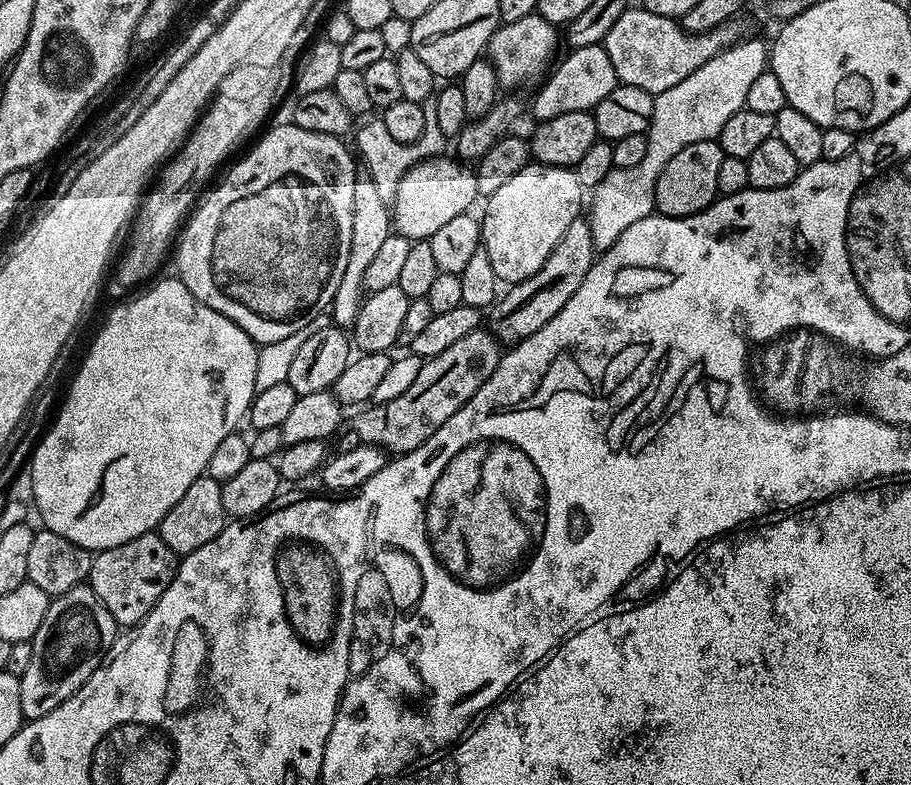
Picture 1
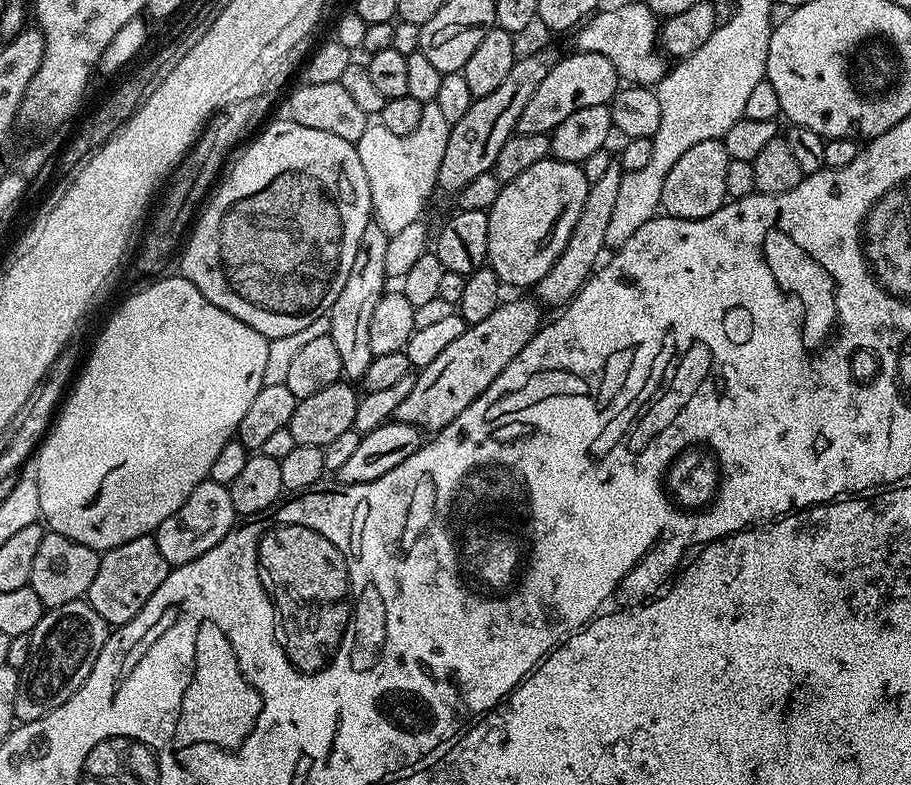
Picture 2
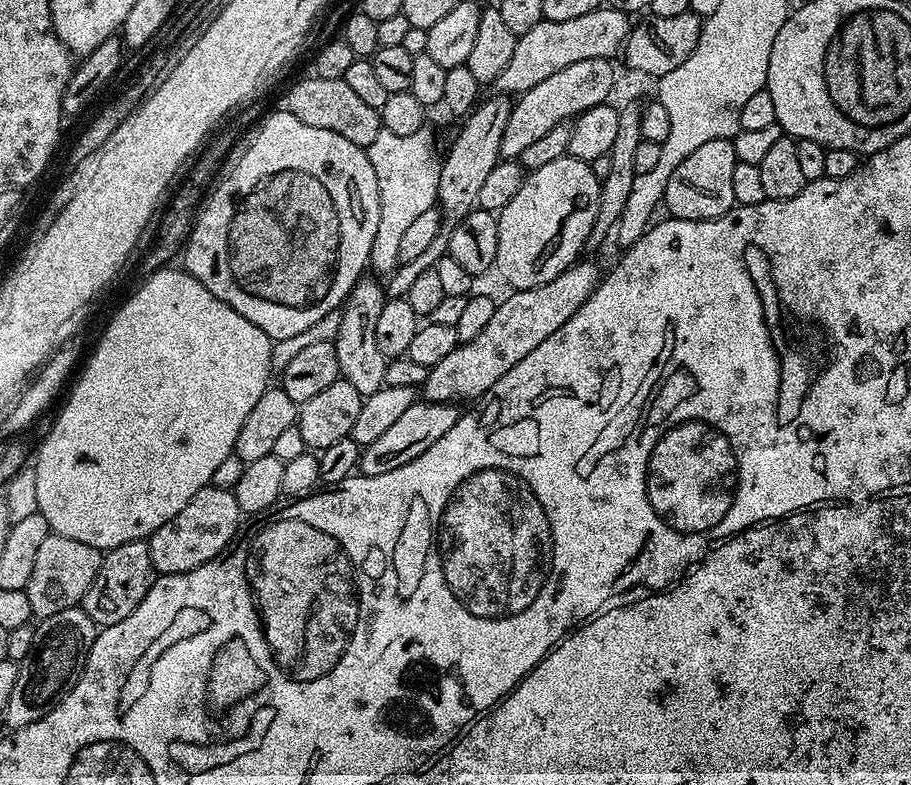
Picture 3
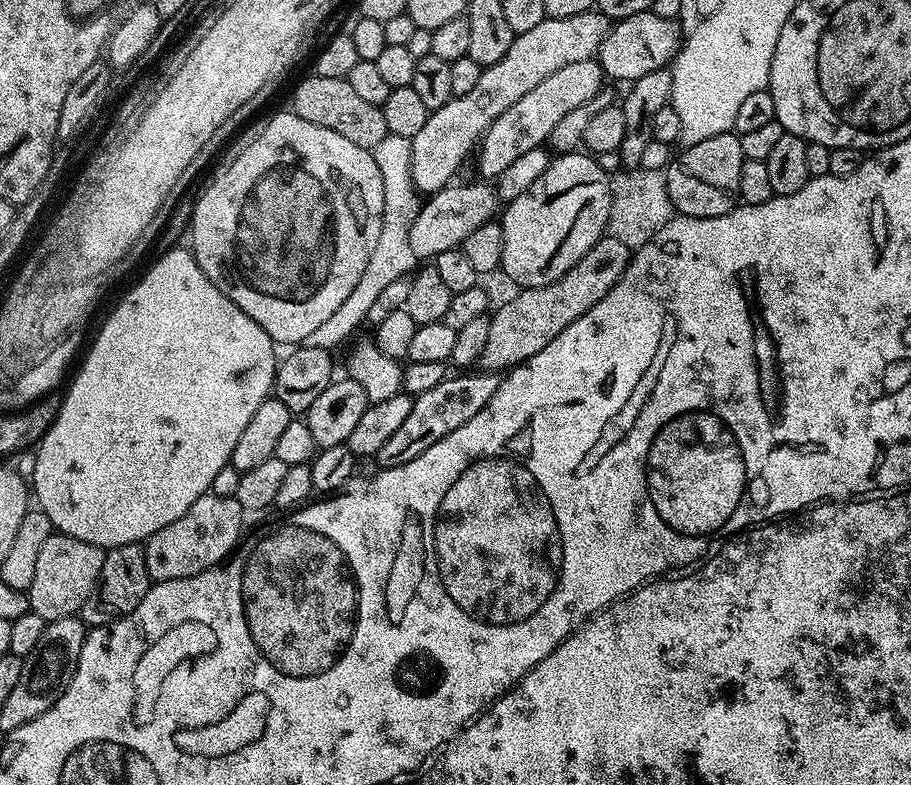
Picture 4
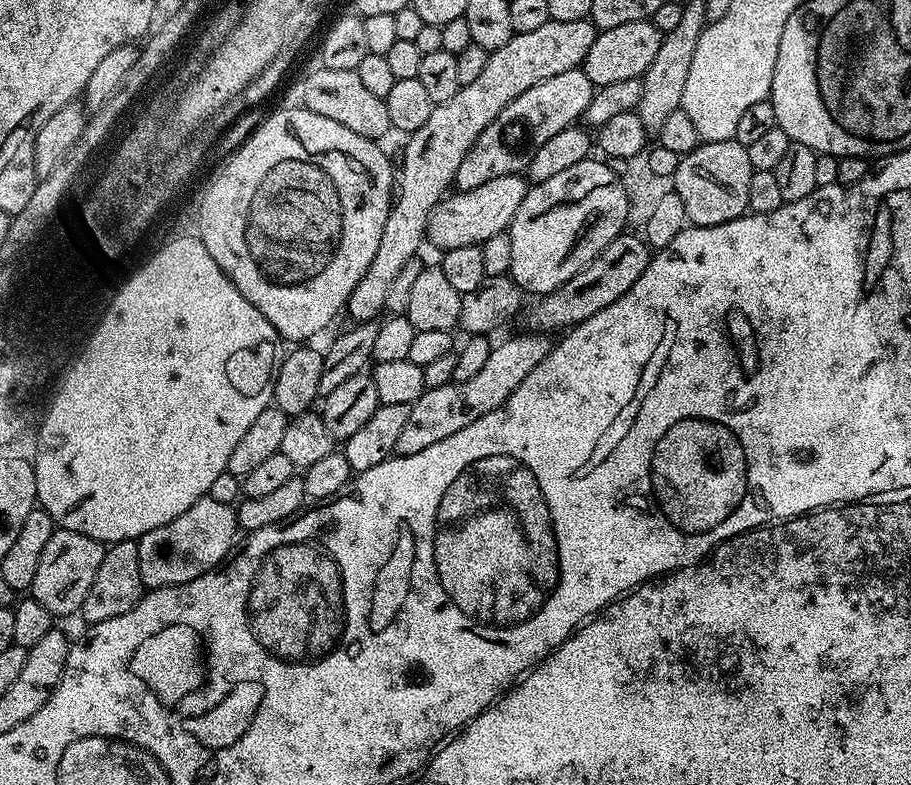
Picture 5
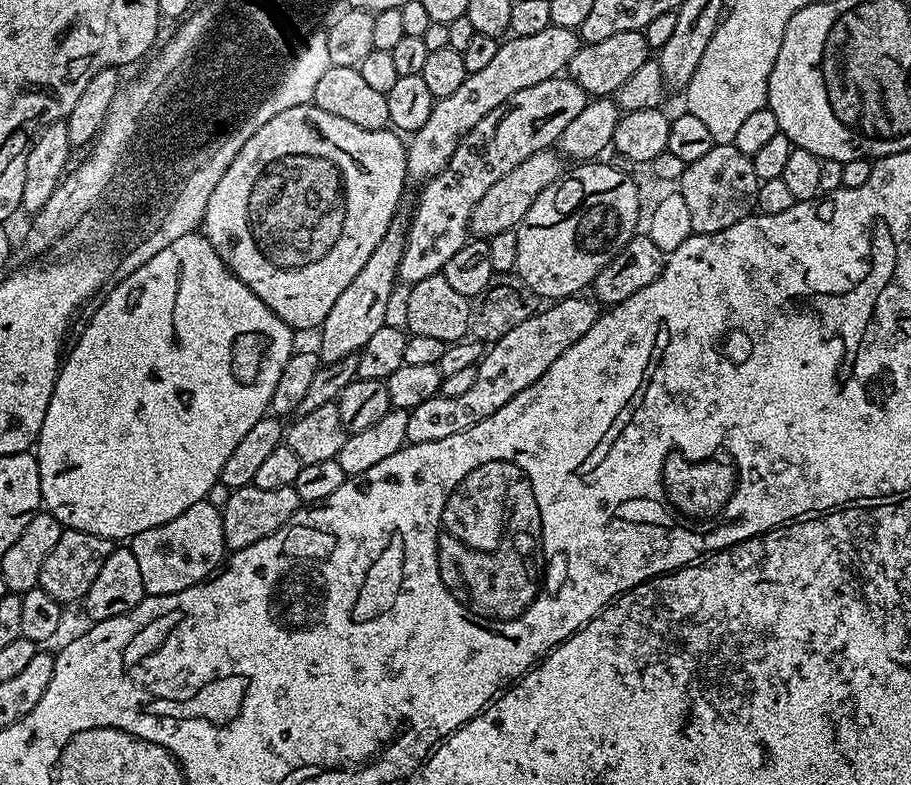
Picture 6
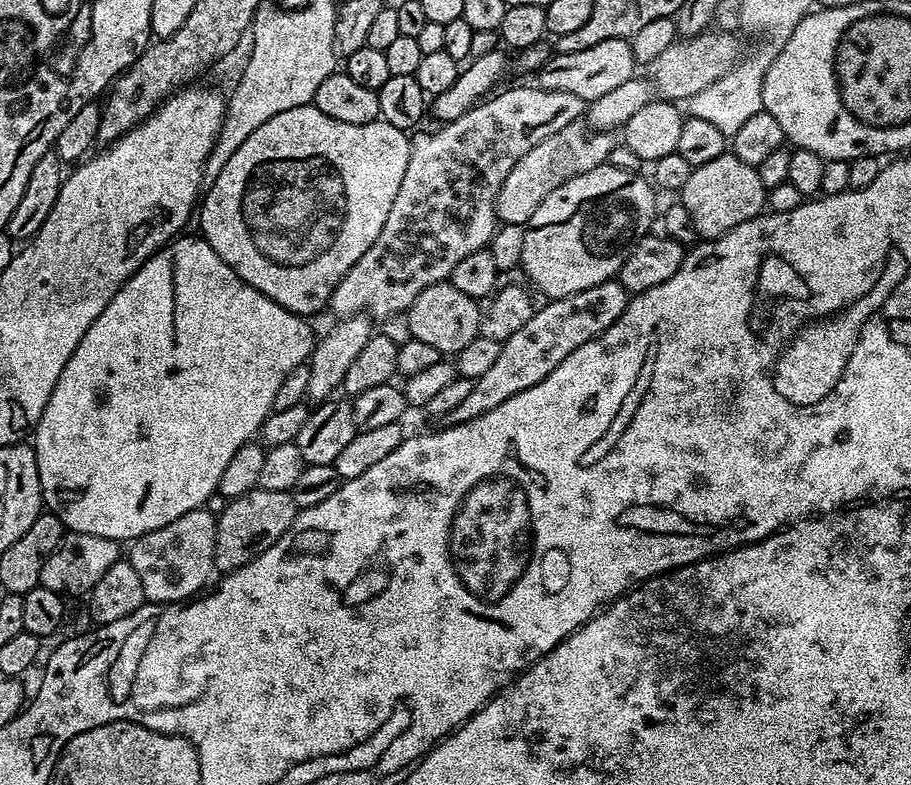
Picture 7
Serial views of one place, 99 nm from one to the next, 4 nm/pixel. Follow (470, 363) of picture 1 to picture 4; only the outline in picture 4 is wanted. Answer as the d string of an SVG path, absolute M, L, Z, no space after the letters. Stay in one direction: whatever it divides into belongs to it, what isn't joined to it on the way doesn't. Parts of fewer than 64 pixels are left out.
M604 235L589 252L562 278L537 288L520 288L513 300L508 300L496 313L491 313L488 325L490 338L486 338L486 350L482 364L488 370L506 370L519 366L530 359L542 346L554 342L570 322L582 318L590 306L598 306L602 298L624 276L628 269L630 250L626 242Z

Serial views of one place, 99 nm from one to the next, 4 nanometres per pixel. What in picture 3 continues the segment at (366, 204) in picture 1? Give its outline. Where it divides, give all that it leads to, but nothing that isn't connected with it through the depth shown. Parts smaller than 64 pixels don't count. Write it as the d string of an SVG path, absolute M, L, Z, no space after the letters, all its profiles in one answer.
M368 279L359 280L352 287L348 299L344 301L334 341L342 379L350 382L350 386L354 386L354 390L358 390L358 394L363 397L385 387L384 379L388 369L388 360L382 354L382 350L378 350L378 337L374 334L374 329L378 326L378 317L382 314L382 306L386 301L385 289Z

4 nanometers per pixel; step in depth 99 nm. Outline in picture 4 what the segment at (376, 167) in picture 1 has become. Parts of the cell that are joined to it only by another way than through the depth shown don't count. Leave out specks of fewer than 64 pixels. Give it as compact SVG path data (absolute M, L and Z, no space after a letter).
M389 133L372 150L375 165L382 174L383 182L383 222L379 231L378 243L374 246L376 272L384 276L384 284L389 285L413 273L419 260L410 248L409 230L414 218L420 211L420 198L412 184L411 158L412 145L409 137Z

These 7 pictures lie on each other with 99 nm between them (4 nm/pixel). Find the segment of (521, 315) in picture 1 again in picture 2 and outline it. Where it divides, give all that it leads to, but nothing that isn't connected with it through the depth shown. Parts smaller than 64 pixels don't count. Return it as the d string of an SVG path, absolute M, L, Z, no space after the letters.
M613 162L605 171L598 182L588 185L586 194L586 206L582 206L582 218L578 218L578 226L574 226L574 234L570 234L570 242L566 244L566 250L550 266L546 278L542 278L534 286L534 296L541 305L563 309L582 290L582 286L601 263L600 255L606 252L606 226L610 226L610 217L614 215L614 202L618 202L618 186L622 186L624 169L619 163Z

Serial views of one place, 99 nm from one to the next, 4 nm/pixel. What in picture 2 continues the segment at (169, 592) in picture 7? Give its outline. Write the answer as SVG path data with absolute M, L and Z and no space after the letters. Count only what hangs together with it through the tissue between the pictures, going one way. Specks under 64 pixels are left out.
M207 479L194 486L194 490L190 490L190 498L186 498L186 502L182 502L182 506L178 506L178 510L174 510L174 514L170 514L170 518L166 518L166 522L156 528L154 539L159 553L162 558L166 558L168 565L194 562L194 558L218 546L218 542L226 538L237 520L234 502L230 502L228 485Z

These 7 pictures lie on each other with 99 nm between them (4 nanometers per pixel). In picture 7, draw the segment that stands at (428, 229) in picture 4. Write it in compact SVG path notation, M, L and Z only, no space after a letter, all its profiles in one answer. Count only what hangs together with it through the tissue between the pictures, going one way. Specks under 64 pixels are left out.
M577 122L570 126L562 126L558 134L550 134L534 150L526 150L518 162L514 162L514 170L506 174L506 182L502 182L502 190L498 190L496 199L496 218L500 224L523 224L542 206L546 194L553 192L562 182L570 182L570 178L578 178L578 174L586 174L586 170L594 170L599 164L607 161L610 150L614 146L612 132L590 130L587 123Z

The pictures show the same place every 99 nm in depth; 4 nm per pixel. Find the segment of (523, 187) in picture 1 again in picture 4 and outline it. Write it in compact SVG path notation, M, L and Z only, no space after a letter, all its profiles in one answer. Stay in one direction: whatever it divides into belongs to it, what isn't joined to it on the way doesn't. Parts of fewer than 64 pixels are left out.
M584 150L566 152L557 155L555 159L549 163L546 171L531 184L530 190L526 190L526 194L518 194L518 198L507 201L506 207L503 209L502 223L500 224L500 229L502 230L502 258L500 259L500 268L502 269L502 272L505 272L505 274L516 283L516 286L519 286L520 288L537 288L538 286L546 286L550 282L562 278L566 274L566 270L573 268L573 266L575 266L575 264L578 263L604 235L606 235L608 231L608 219L610 218L611 206L612 181L610 176L603 172L595 155L589 154Z

